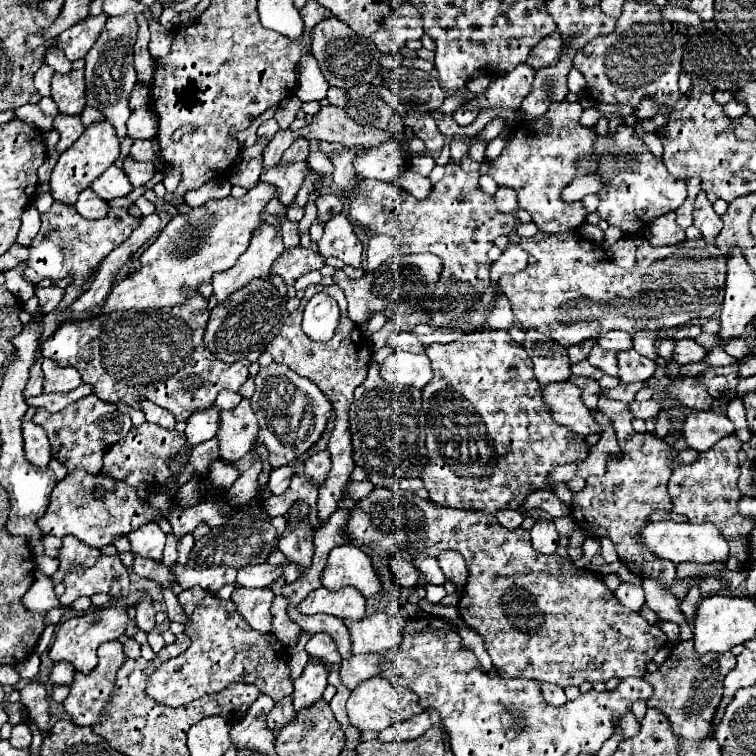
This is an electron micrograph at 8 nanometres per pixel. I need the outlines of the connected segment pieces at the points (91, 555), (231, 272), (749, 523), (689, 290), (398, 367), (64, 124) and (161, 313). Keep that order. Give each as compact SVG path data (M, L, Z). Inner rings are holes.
M66 536L62 540L64 540L64 546L62 546L60 556L58 556L60 568L54 574L54 584L58 584L64 578L66 570L70 570L72 566L92 566L100 558L98 548L86 546L84 542L78 542L78 538L74 538L74 536Z
M264 222L254 230L252 244L248 246L246 252L240 256L236 264L226 272L217 272L212 278L214 286L214 296L218 302L224 302L240 290L242 286L247 286L250 280L268 276L272 262L284 252L282 244L282 234L280 228Z
M726 436L714 448L702 452L694 464L676 468L668 482L668 494L672 498L674 512L688 516L688 522L712 522L718 526L718 530L730 544L730 556L724 568L734 572L742 572L748 568L748 538L754 526L754 520L742 516L738 510L738 500L742 498L742 494L736 486L740 476L736 452L740 450L742 442L738 440L738 436Z
M538 232L534 238L521 238L520 246L530 250L536 257L536 264L528 264L526 270L518 274L506 274L498 280L506 292L516 322L524 328L536 330L560 330L560 344L564 348L574 346L582 340L596 338L602 332L622 330L622 332L662 332L670 328L680 328L694 318L712 318L720 312L724 282L726 282L726 258L716 246L702 240L686 240L678 246L656 248L648 240L638 248L638 262L634 270L628 272L618 268L606 256L604 248L594 242L580 238L578 234L546 234Z
M396 350L380 366L380 376L384 382L394 386L414 386L424 388L432 378L432 366L426 354L412 354Z
M58 114L54 118L54 130L60 132L60 142L56 144L58 152L64 152L66 148L70 148L84 130L84 124L80 122L80 116L66 116L66 114Z
M198 290L186 298L182 306L170 306L170 310L126 310L126 314L96 314L88 320L62 322L56 332L44 340L40 354L60 362L60 366L72 366L80 372L82 382L92 386L92 392L110 404L122 402L126 406L150 398L154 404L170 410L176 420L186 422L194 410L208 408L214 404L218 392L234 390L248 380L248 360L238 360L232 364L222 364L210 350L204 346L204 330L208 322L208 300L202 298Z

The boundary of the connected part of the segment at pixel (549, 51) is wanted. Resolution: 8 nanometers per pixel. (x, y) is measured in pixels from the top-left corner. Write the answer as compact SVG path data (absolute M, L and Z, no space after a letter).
M554 32L554 34L542 38L542 42L538 42L538 46L534 46L526 64L530 64L536 70L558 64L560 56L562 56L562 46L566 46L566 42L562 42L562 34Z

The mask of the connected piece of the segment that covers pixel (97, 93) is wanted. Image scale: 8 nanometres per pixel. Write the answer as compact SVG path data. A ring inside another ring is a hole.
M134 14L108 18L98 42L92 46L92 50L86 54L86 82L90 82L90 88L86 88L86 102L88 106L100 108L108 122L116 128L118 138L122 140L126 136L126 120L130 118L128 108L128 96L136 84L134 74L134 42L138 34L138 20ZM90 90L90 100L88 100Z

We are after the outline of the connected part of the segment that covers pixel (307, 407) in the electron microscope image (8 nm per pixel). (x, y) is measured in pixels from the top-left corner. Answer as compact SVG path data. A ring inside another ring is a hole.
M272 362L266 368L260 368L254 382L256 382L256 394L252 396L252 406L260 426L258 440L260 444L266 446L272 468L290 466L320 440L332 416L330 400L326 398L326 394L322 394L322 390L314 382L298 376L288 366L276 362Z

